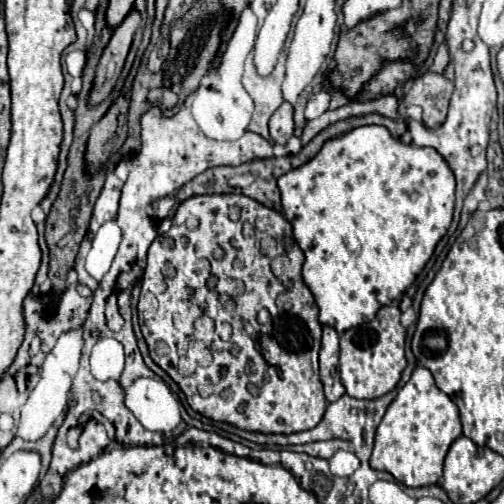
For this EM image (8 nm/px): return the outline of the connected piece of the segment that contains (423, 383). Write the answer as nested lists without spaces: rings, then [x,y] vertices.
[[[418,366],[412,378],[398,390],[396,398],[388,406],[378,430],[370,466],[374,470],[390,472],[398,482],[418,488],[436,484],[442,476],[442,462],[450,444],[462,436],[462,424],[458,406],[436,388],[428,368]]]

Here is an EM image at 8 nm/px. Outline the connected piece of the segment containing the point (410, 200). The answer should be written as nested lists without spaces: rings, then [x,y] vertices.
[[[358,126],[352,128],[332,140],[326,140],[320,148],[320,152],[310,158],[304,166],[298,166],[294,170],[290,170],[288,174],[282,174],[278,180],[278,188],[280,188],[280,196],[282,196],[282,212],[284,218],[292,224],[292,232],[294,238],[298,242],[298,246],[302,248],[306,262],[302,268],[302,276],[306,286],[310,288],[310,292],[314,294],[314,300],[320,308],[320,322],[326,326],[336,328],[338,332],[344,332],[352,326],[360,326],[362,322],[370,322],[376,312],[380,310],[380,306],[392,304],[398,298],[402,298],[402,292],[414,282],[414,278],[420,274],[420,270],[424,268],[424,264],[430,260],[436,244],[440,242],[440,238],[448,232],[448,226],[452,222],[452,210],[454,210],[454,188],[456,188],[456,180],[454,174],[450,170],[450,166],[444,162],[442,154],[428,148],[428,146],[414,146],[414,144],[402,144],[398,138],[394,138],[388,128],[384,126]]]

